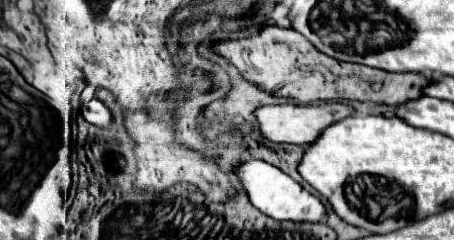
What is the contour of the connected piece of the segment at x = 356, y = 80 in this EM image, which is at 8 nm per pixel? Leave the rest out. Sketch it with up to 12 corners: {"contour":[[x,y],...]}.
{"contour":[[265,26],[215,42],[247,82],[299,104],[417,98],[423,74],[339,62]]}

